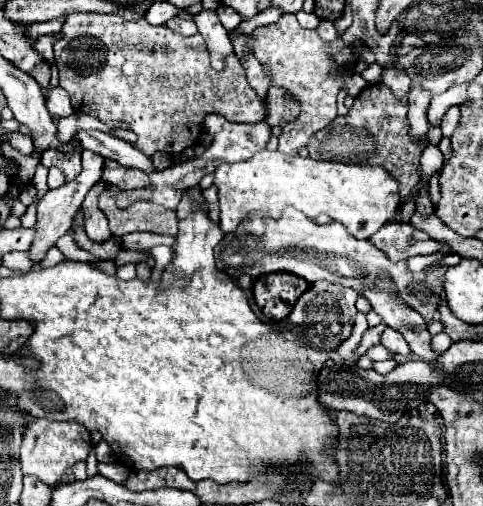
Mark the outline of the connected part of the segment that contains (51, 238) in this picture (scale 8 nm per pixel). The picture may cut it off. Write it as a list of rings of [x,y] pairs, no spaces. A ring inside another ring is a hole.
[[[82,150],[81,160],[83,172],[81,172],[75,180],[71,180],[71,182],[67,182],[67,184],[55,188],[55,190],[49,190],[49,192],[39,200],[39,204],[37,204],[37,224],[35,224],[37,236],[35,236],[33,246],[31,246],[31,250],[29,250],[33,262],[39,262],[39,260],[47,254],[47,250],[57,242],[57,238],[61,238],[65,232],[71,230],[73,216],[75,216],[77,210],[81,208],[85,194],[101,180],[105,160],[101,160],[99,154],[94,154],[89,150]]]

